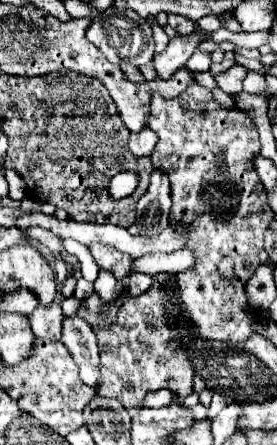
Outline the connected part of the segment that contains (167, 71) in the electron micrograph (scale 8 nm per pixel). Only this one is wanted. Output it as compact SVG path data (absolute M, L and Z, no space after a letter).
M198 30L198 34L192 36L178 36L172 38L166 46L164 52L154 54L152 58L152 66L158 74L160 80L170 80L184 64L186 60L196 52L196 46L206 40L210 34L206 34L204 30Z

